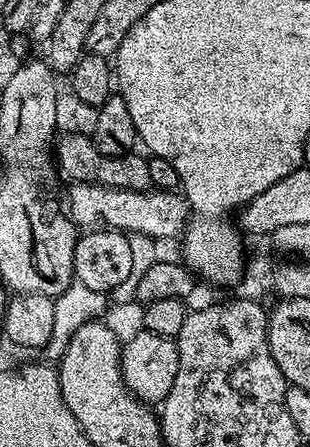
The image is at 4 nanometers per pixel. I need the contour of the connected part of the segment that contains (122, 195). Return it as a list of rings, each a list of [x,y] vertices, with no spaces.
[[[78,182],[72,183],[70,187],[71,193],[67,196],[68,202],[71,203],[69,215],[76,225],[84,229],[91,230],[103,225],[116,232],[151,236],[156,242],[164,242],[163,240],[171,240],[174,236],[176,239],[187,226],[189,209],[186,199],[178,191],[134,192]]]

